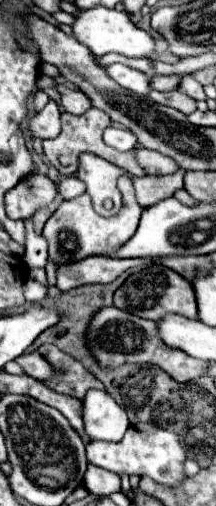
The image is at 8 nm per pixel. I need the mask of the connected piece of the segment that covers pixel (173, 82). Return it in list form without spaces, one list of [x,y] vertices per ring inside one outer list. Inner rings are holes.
[[[152,77],[152,89],[158,89],[158,91],[170,91],[170,89],[176,89],[180,85],[180,77]]]

